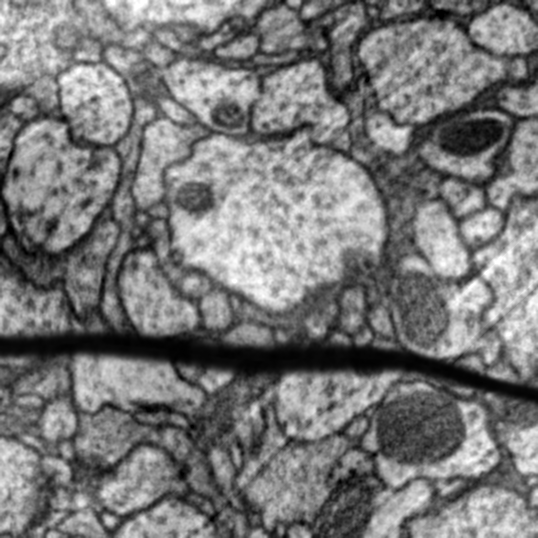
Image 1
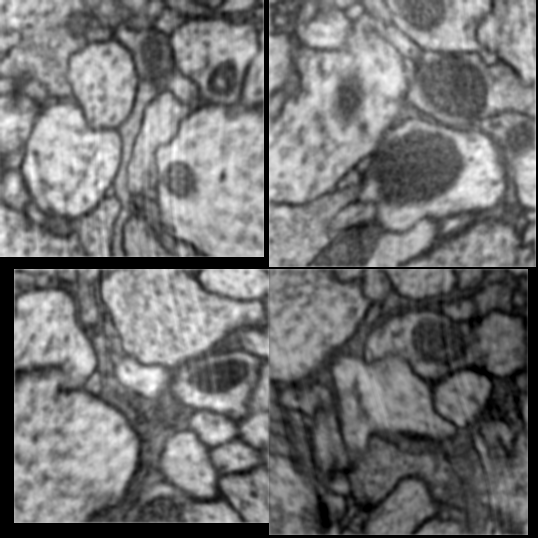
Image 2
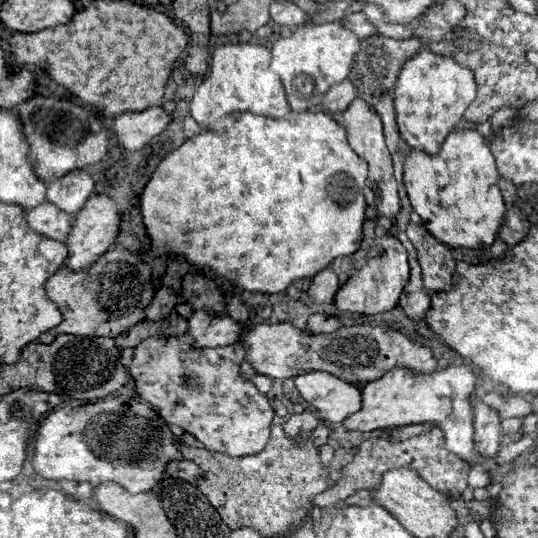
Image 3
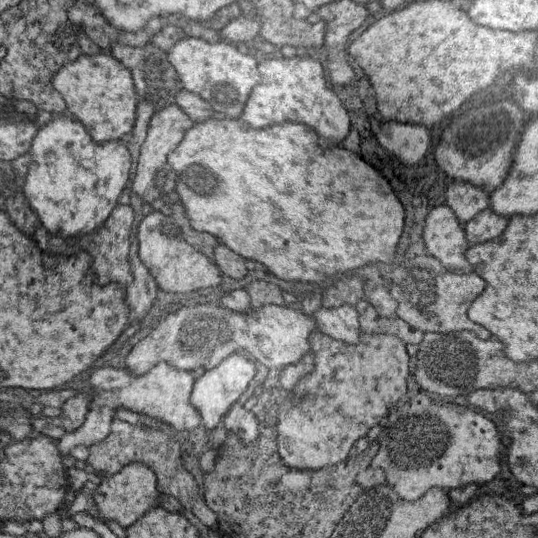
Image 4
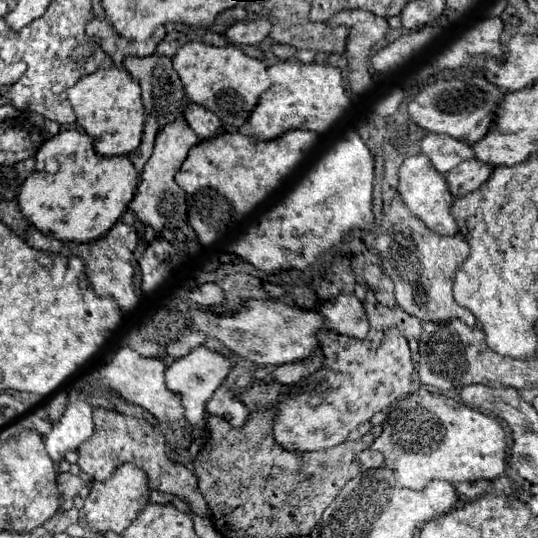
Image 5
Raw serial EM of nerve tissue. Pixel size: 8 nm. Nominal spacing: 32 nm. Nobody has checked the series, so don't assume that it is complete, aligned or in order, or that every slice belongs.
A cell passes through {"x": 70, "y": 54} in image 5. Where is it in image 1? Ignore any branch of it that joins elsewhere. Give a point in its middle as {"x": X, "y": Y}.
{"x": 42, "y": 39}

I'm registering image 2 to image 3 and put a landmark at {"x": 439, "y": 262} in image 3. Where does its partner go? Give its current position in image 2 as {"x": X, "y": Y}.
{"x": 94, "y": 235}

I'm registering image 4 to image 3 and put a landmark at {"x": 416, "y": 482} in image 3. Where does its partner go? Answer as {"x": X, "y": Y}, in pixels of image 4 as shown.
{"x": 129, "y": 471}

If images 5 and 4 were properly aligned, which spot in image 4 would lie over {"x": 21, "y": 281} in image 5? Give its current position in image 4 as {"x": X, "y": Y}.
{"x": 30, "y": 290}

